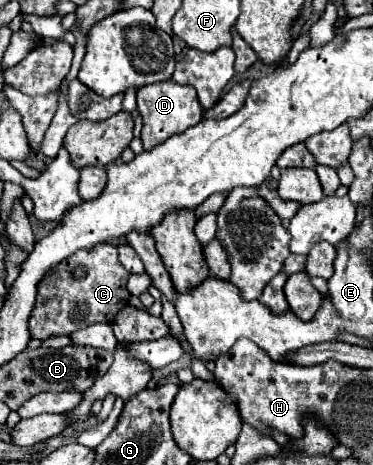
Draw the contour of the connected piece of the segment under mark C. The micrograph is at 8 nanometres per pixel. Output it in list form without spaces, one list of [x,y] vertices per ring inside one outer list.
[[[98,245],[94,253],[74,253],[70,261],[50,269],[46,281],[38,285],[38,301],[30,315],[30,335],[44,341],[52,335],[70,335],[96,321],[112,323],[118,311],[128,305],[128,277],[130,273],[118,261],[114,245]]]

